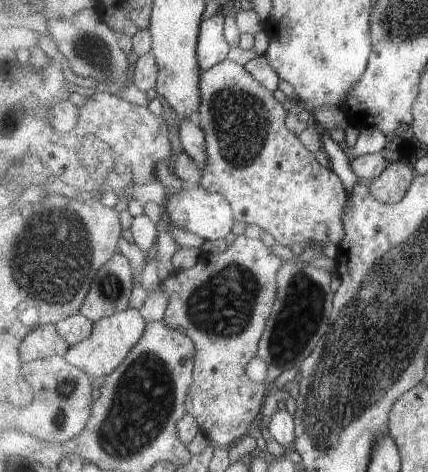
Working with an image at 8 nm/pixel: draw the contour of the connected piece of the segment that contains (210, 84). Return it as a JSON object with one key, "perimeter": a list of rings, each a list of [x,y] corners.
{"perimeter":[[[226,59],[202,74],[203,100],[198,120],[206,131],[209,159],[200,186],[213,193],[224,194],[235,208],[236,220],[260,226],[269,239],[275,239],[288,247],[302,242],[340,244],[347,237],[346,212],[349,192],[344,179],[333,169],[318,162],[316,153],[304,143],[287,120],[290,110],[264,86],[246,66]]]}

